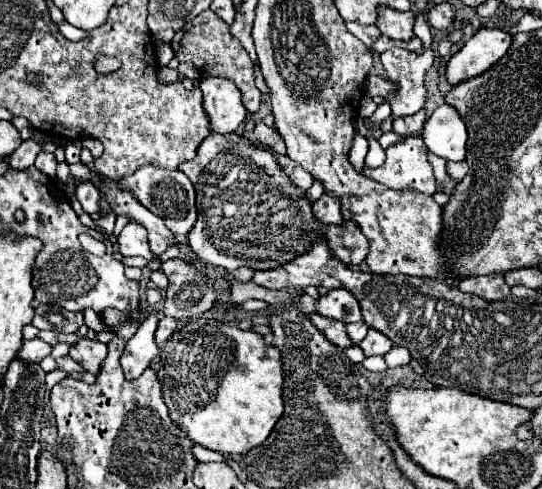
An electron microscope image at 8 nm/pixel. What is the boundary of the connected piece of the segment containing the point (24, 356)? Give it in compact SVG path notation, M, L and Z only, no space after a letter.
M34 338L34 340L22 340L22 346L16 354L18 360L26 362L26 364L36 364L40 362L44 356L48 356L52 352L52 346L48 346L46 342Z

